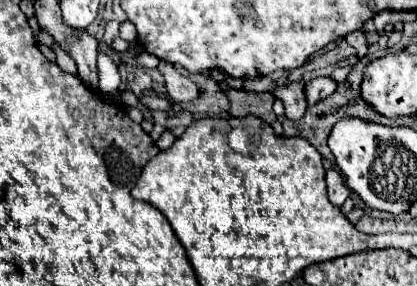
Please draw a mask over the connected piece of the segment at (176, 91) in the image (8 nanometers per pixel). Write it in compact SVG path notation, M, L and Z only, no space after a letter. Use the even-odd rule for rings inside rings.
M162 60L160 66L158 66L158 70L162 72L162 76L164 76L164 80L166 80L168 96L170 96L174 102L190 102L190 100L194 100L194 98L200 96L198 86L196 86L190 78L182 76L170 62L164 62L164 60Z

